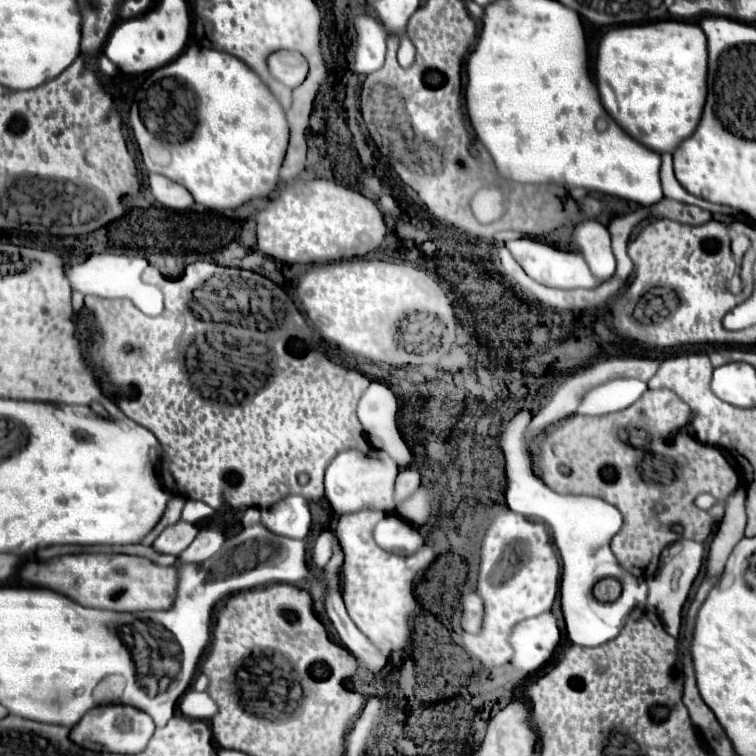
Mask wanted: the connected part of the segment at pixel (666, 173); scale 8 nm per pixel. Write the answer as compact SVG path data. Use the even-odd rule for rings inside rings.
M663 154L663 166L661 166L661 184L663 184L663 194L669 196L669 198L679 198L679 202L685 202L685 204L695 204L699 208L705 208L705 210L711 210L711 212L727 212L727 214L741 214L741 210L735 210L735 208L729 208L729 206L717 206L717 204L711 204L703 198L697 198L693 194L689 194L685 188L681 188L681 184L677 182L677 178L673 176L673 162L671 162L671 154Z

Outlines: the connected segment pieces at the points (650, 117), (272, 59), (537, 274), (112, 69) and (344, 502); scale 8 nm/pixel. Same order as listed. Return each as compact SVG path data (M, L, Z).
M663 20L657 24L617 26L603 34L595 80L609 116L637 142L663 154L691 136L707 96L707 38L697 24Z
M277 50L269 54L267 68L275 80L289 88L297 88L307 76L307 62L299 56L299 52L291 50Z
M521 238L521 240L509 240L507 248L511 250L511 254L515 256L515 260L521 264L521 268L539 284L543 286L551 286L551 288L563 288L563 290L571 290L571 288L595 288L599 286L599 282L591 276L583 256L579 256L579 252L563 252L557 250L549 244L543 244L539 240L533 238Z
M99 54L99 56L97 56L95 66L97 66L97 70L99 70L101 74L105 74L105 76L115 76L115 74L117 74L117 66L115 66L105 54Z
M345 450L337 454L327 470L325 470L325 496L333 508L335 518L347 512L359 512L363 508L391 510L393 506L393 484L397 478L399 466L385 450L371 450L371 454L363 454L359 450Z

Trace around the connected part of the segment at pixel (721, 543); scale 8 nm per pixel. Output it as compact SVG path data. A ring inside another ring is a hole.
M739 486L733 496L727 498L727 508L725 508L725 518L711 542L709 548L709 560L707 560L707 574L705 578L715 578L717 574L723 572L725 562L735 548L735 544L743 538L743 528L745 528L745 492L743 486Z

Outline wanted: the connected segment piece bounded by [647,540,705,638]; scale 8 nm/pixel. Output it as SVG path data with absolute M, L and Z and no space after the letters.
M677 540L675 544L671 544L665 552L663 552L663 560L659 564L657 574L649 580L649 598L647 598L647 610L655 612L665 630L677 638L679 636L679 628L681 628L681 608L687 600L687 594L691 590L693 580L697 578L703 560L705 559L705 546L695 542L695 540Z

